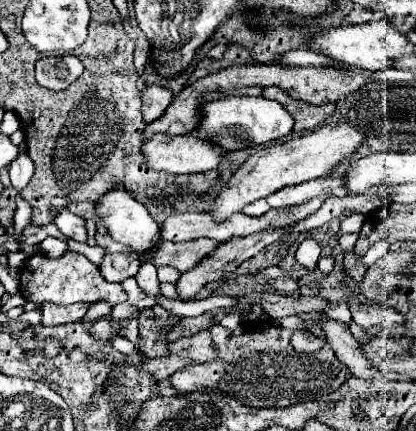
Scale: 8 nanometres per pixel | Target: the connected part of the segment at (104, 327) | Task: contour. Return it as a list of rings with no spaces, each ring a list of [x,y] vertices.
[[[100,319],[100,321],[96,321],[96,323],[92,325],[90,333],[92,333],[92,337],[94,337],[94,339],[98,339],[98,341],[106,343],[106,341],[108,341],[112,335],[116,335],[118,331],[108,323],[108,319]]]

